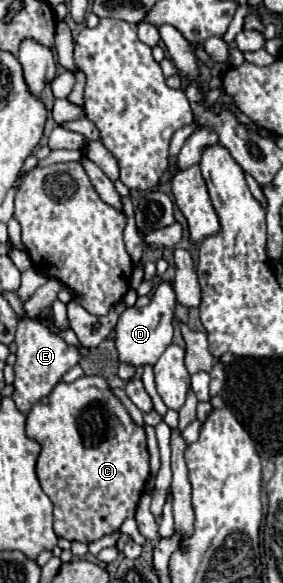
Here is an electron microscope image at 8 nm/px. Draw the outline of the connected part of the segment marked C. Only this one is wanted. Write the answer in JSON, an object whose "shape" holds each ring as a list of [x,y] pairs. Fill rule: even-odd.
{"shape":[[[83,376],[71,384],[59,382],[53,392],[39,400],[27,414],[27,436],[41,444],[37,476],[43,492],[55,506],[53,528],[59,538],[89,544],[119,530],[123,520],[135,514],[149,476],[147,438],[145,430],[131,420],[123,404],[113,396],[105,378]]]}

